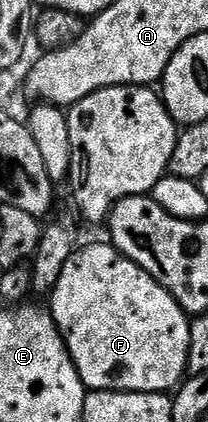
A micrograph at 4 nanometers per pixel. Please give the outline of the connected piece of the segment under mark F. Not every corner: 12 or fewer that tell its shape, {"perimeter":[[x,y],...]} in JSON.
{"perimeter":[[106,243],[48,310],[90,391],[170,393],[191,320]]}

